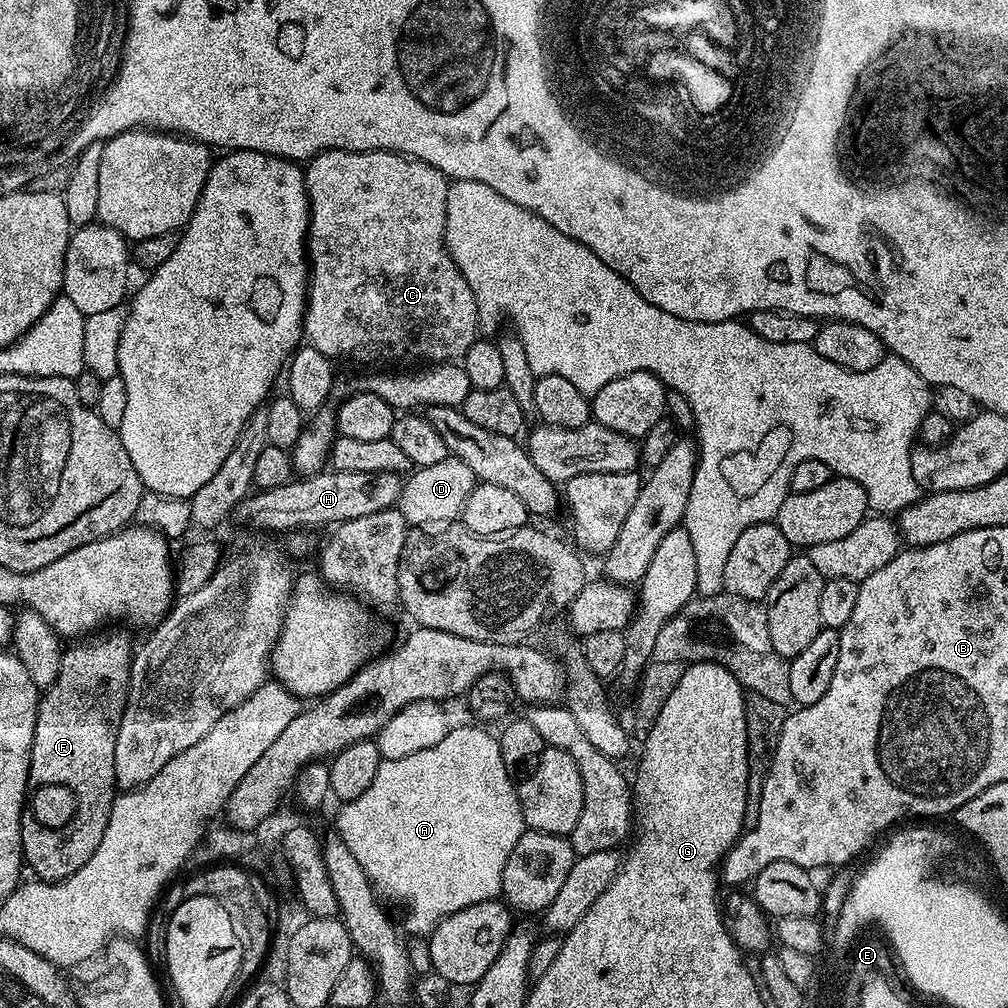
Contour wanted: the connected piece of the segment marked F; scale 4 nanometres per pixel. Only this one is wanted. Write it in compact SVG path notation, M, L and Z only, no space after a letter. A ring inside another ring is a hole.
M99 636L92 638L97 640L89 644L76 642L73 648L64 648L58 678L43 689L40 705L36 708L28 771L30 791L22 814L22 846L25 865L29 869L32 867L31 875L37 880L65 880L74 874L74 870L82 870L82 866L90 862L94 850L98 850L98 842L102 842L102 834L106 834L110 810L118 795L114 746L122 714L128 705L134 644L132 648L131 642L124 636Z

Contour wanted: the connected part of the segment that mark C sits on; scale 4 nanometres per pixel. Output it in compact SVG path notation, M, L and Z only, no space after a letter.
M330 150L329 152L319 152L307 161L304 168L304 185L308 191L308 243L306 245L306 255L310 261L310 279L308 282L308 290L306 293L306 307L304 309L304 330L303 335L306 337L307 343L313 348L322 350L322 354L326 354L330 358L341 356L344 360L353 360L356 364L416 364L420 366L431 366L438 364L447 364L449 362L459 361L466 354L466 350L470 350L470 346L478 338L478 317L476 314L476 303L474 302L474 294L470 290L470 286L466 282L466 278L458 270L458 266L452 260L452 255L448 253L448 248L444 244L444 231L446 230L446 202L448 201L448 185L450 181L448 177L442 175L438 170L434 170L434 166L430 166L421 160L413 160L410 156L401 156L399 152L351 152L350 150Z

